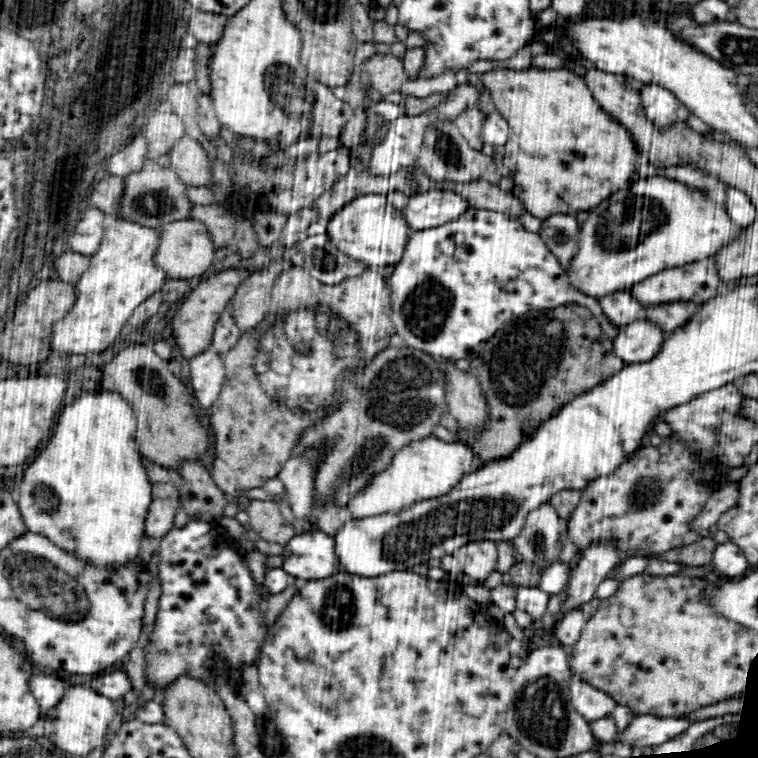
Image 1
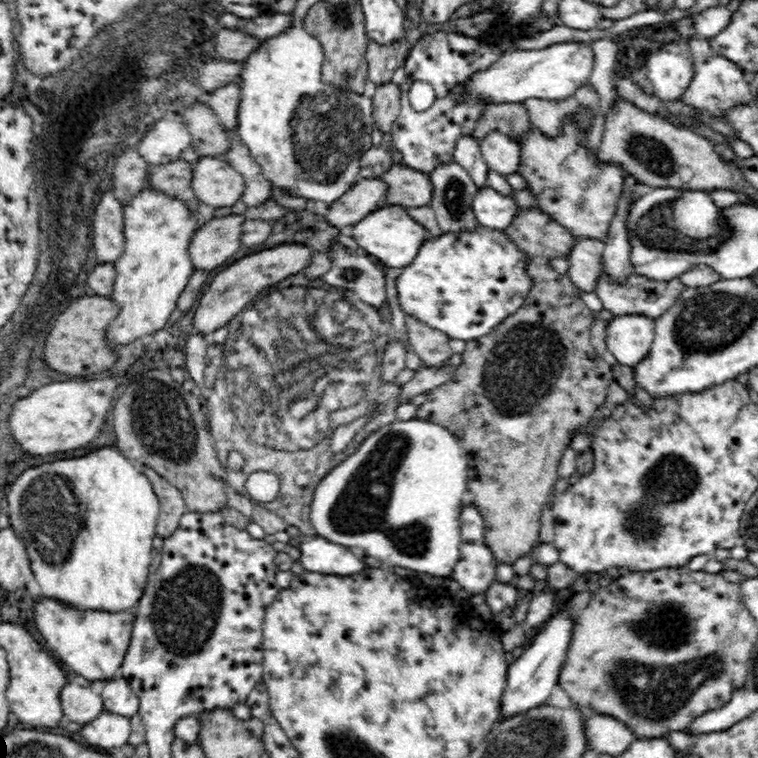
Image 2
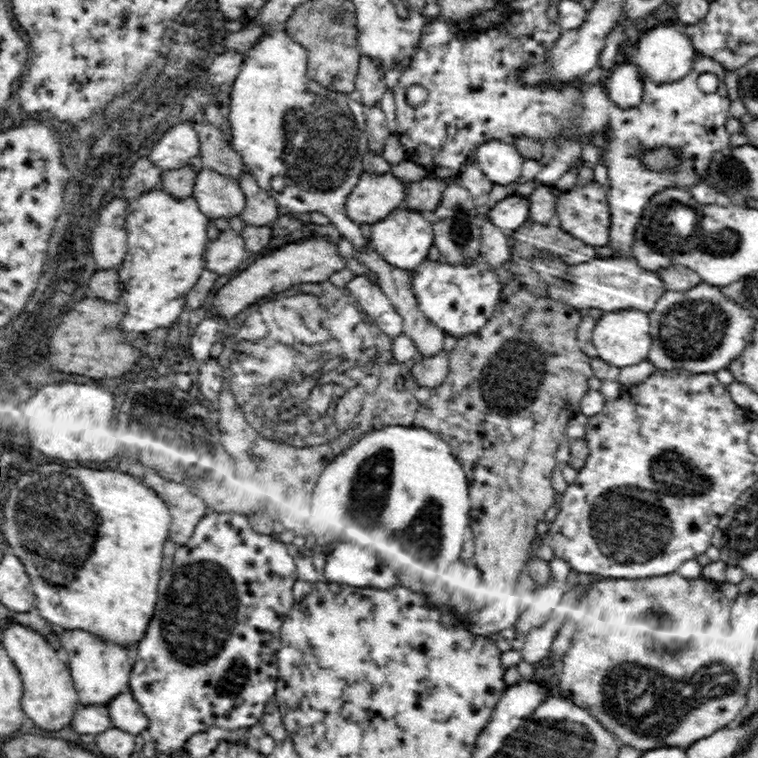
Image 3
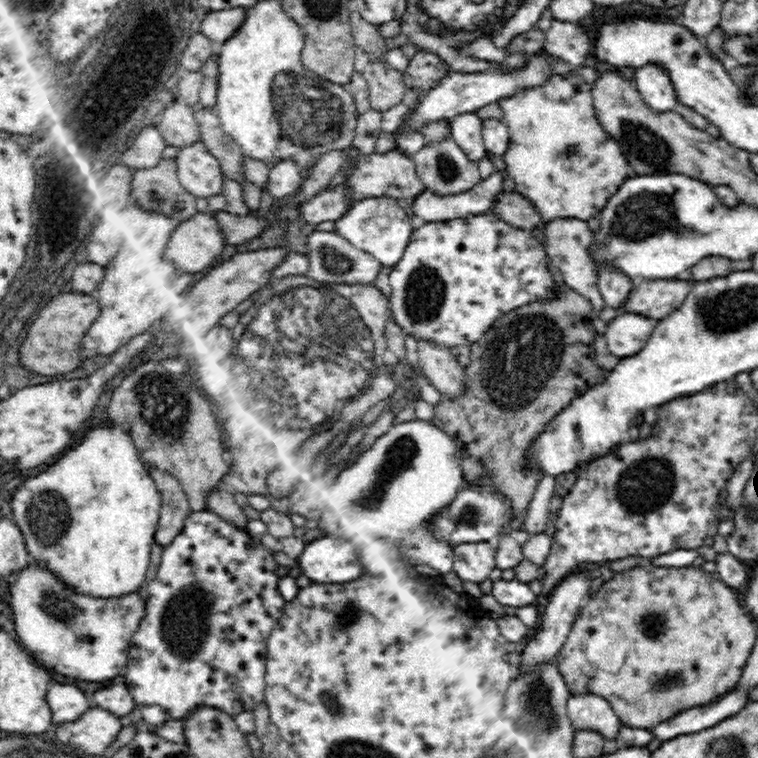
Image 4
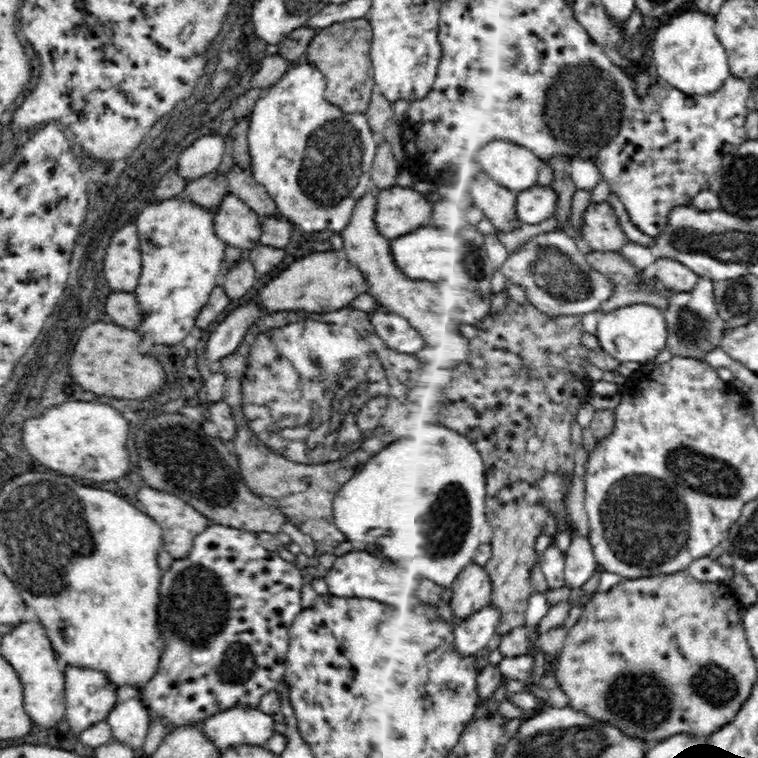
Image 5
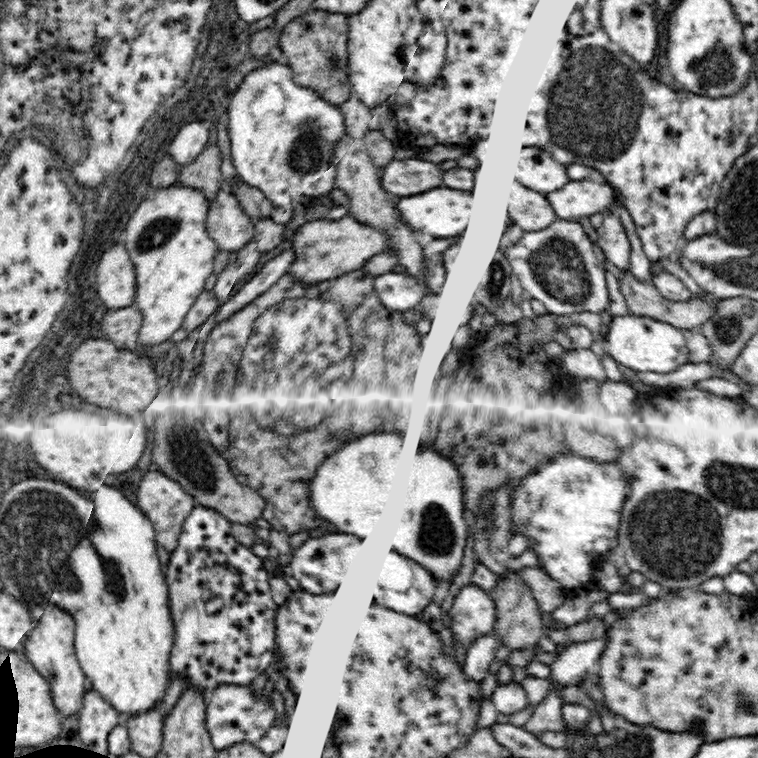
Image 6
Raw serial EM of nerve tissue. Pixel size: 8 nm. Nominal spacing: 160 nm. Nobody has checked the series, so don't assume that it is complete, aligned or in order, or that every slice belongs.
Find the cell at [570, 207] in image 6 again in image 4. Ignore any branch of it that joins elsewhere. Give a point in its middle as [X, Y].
[427, 206]

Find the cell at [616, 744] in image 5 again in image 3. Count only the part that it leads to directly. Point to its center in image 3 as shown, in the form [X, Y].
[560, 750]

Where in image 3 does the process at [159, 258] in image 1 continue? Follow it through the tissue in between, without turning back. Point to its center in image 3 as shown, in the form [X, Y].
[225, 256]

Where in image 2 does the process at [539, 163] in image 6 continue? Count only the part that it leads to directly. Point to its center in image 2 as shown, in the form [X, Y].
[501, 152]

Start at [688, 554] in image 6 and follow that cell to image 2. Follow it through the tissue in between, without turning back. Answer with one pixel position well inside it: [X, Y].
[673, 479]

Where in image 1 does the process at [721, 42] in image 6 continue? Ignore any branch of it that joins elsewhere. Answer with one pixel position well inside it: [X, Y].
[661, 105]

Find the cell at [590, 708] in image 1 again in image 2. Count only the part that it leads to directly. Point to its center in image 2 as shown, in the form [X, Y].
[607, 735]

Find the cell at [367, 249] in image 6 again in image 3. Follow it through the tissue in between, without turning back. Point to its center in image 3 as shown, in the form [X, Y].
[313, 261]

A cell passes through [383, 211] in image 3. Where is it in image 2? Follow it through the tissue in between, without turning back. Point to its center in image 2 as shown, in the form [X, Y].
[366, 195]

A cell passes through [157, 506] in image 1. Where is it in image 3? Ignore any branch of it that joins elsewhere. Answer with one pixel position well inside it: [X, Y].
[186, 510]

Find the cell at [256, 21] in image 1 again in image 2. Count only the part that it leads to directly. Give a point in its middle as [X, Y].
[312, 139]

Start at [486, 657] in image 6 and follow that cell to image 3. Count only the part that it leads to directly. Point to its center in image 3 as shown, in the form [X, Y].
[504, 614]

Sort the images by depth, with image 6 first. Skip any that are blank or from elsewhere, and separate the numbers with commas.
6, 5, 3, 2, 4, 1

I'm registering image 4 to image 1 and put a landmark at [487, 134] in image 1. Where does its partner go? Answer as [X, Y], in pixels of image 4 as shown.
[483, 128]

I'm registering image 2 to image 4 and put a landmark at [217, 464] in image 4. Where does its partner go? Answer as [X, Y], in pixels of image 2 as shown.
[205, 465]

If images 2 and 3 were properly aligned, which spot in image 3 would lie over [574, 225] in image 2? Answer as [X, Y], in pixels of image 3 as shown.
[568, 224]

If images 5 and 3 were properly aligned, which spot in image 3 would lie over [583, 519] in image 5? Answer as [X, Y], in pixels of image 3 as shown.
[566, 529]

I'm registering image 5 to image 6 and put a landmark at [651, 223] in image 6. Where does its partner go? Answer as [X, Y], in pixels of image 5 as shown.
[645, 216]

